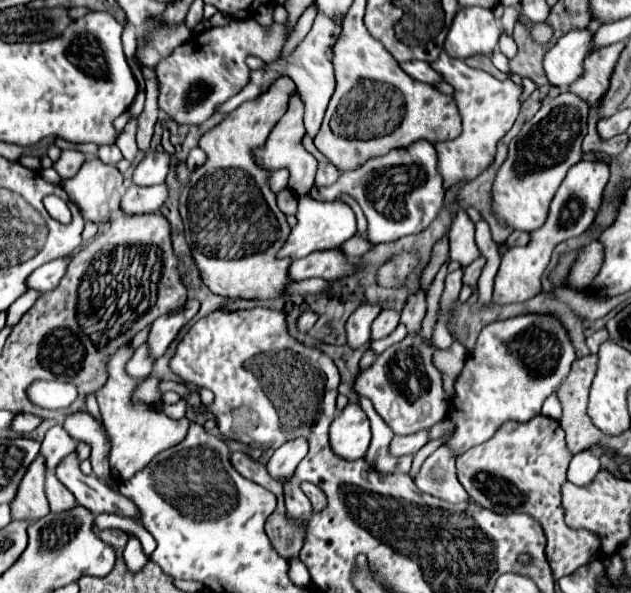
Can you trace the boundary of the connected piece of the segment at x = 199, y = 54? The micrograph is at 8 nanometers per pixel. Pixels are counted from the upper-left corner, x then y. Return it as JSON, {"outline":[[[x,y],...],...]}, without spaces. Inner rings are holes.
{"outline":[[[233,19],[225,27],[211,27],[203,33],[195,33],[187,43],[179,45],[157,65],[161,111],[165,111],[179,125],[201,125],[221,103],[245,87],[251,73],[245,59],[251,55],[259,55],[267,63],[279,59],[287,37],[289,33],[283,25],[273,23],[271,27],[263,27],[255,19]]]}

